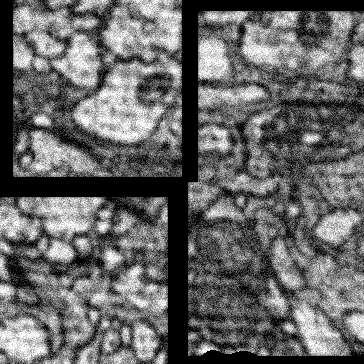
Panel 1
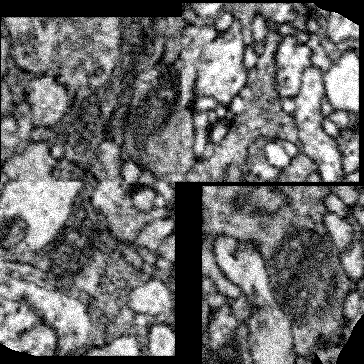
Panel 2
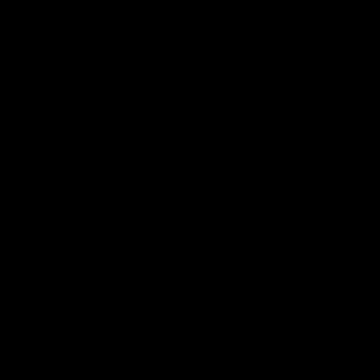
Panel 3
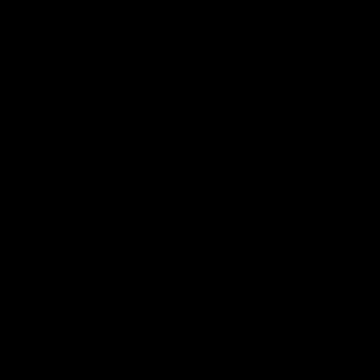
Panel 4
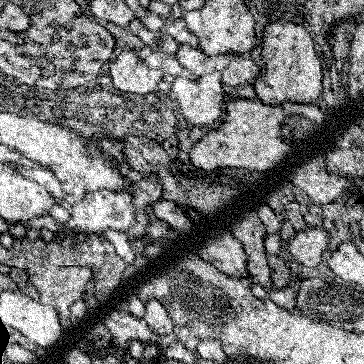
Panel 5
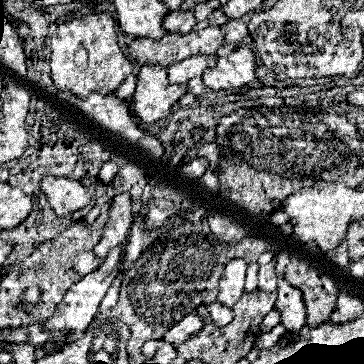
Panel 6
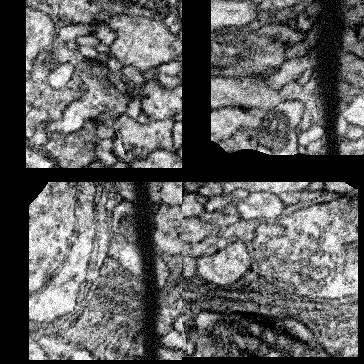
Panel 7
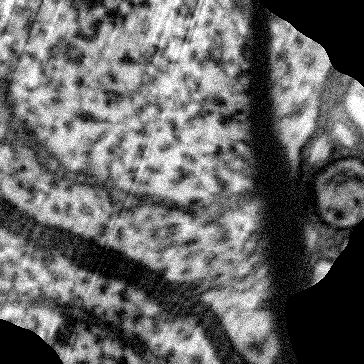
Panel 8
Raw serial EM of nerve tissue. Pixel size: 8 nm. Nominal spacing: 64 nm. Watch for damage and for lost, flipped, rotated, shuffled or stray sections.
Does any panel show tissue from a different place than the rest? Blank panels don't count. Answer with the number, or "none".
8

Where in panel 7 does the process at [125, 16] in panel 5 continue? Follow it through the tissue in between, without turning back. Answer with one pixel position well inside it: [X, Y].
[264, 206]

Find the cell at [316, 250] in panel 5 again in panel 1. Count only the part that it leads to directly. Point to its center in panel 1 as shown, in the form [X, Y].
[338, 225]

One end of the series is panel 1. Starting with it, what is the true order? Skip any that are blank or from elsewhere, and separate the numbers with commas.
1, 6, 7, 2, 5

